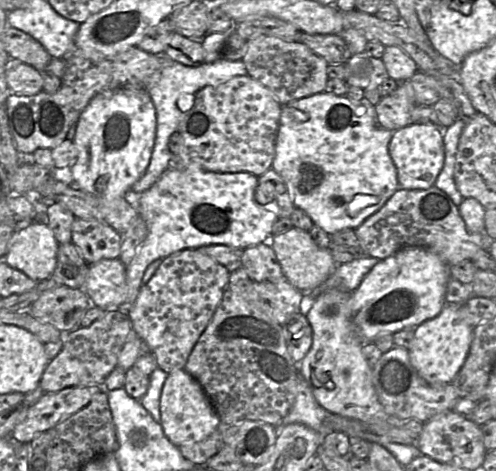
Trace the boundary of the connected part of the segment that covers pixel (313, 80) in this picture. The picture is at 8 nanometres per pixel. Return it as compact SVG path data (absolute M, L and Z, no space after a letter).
M260 35L247 41L241 61L247 75L271 91L285 105L290 101L324 92L328 62L300 42L288 42L273 36Z

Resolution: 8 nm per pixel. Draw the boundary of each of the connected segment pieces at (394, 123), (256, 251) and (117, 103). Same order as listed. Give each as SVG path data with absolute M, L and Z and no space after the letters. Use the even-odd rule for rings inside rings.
M400 83L388 96L374 106L376 121L379 126L390 131L410 125L411 111L415 103L410 99L406 90L406 83Z
M262 242L243 249L241 263L249 277L257 282L278 280L284 277L282 267L270 242Z
M122 87L94 96L76 123L76 160L70 174L76 187L108 205L124 198L144 175L156 134L155 106L144 87Z

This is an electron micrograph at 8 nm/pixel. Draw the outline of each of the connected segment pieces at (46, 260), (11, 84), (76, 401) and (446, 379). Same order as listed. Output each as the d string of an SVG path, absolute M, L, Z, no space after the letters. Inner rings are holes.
M17 223L18 229L9 240L3 261L35 281L44 281L50 278L57 263L58 245L53 232L46 223Z
M12 63L6 70L6 83L10 92L35 95L43 91L43 73L24 63Z
M70 386L57 392L44 393L43 396L26 413L25 418L15 426L11 436L21 443L30 443L39 433L48 431L72 414L89 404L93 395L102 389L101 386Z
M446 304L436 317L415 327L414 338L407 349L411 364L430 383L452 383L467 358L473 329L461 319L460 304Z

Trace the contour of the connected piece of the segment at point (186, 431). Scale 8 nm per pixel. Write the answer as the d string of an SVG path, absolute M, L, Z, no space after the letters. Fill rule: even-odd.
M184 369L168 373L160 396L160 425L172 444L179 447L183 443L203 441L222 427L221 419L201 385Z

